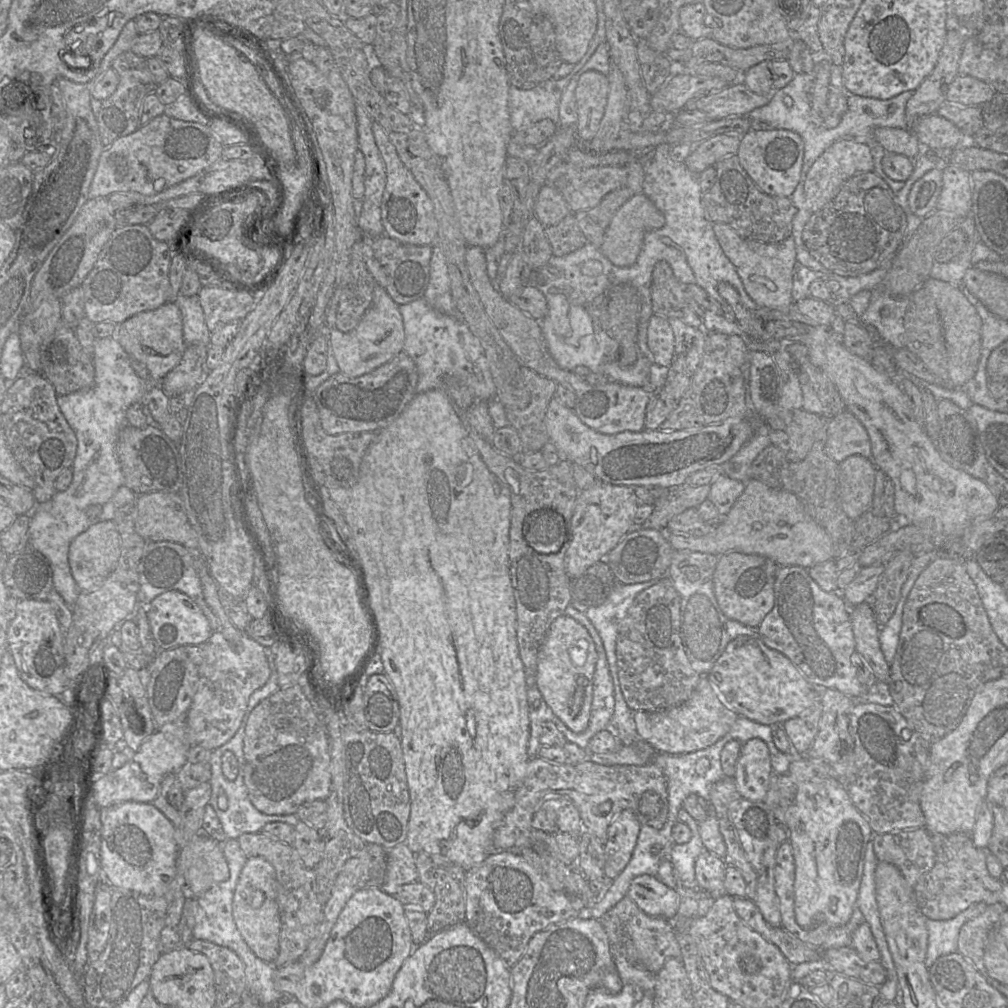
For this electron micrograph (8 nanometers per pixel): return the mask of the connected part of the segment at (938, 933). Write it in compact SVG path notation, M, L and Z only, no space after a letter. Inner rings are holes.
M978 902L970 905L956 917L948 920L928 919L928 948L926 965L930 966L938 957L957 953L958 935L961 927L969 920L982 914L989 904Z

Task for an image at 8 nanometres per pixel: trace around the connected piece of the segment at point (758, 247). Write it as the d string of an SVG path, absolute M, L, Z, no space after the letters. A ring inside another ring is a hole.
M714 223L713 231L751 300L759 307L767 307L766 309L791 311L795 302L792 287L794 268L797 264L793 238L778 243L761 243L740 237L732 227L722 223Z

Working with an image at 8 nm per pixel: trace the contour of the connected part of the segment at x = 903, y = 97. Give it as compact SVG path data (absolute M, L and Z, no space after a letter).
M906 91L888 99L847 96L847 111L841 122L829 134L834 137L862 136L861 132L874 133L877 127L905 128L905 108L914 91Z

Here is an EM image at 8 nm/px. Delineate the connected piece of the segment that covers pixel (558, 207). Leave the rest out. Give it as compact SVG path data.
M545 185L539 191L532 215L544 226L560 224L572 213L563 195L554 187Z

